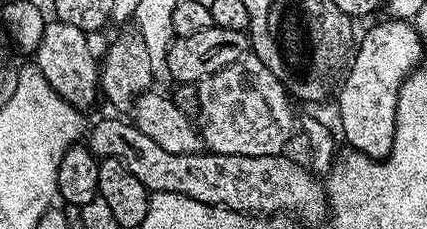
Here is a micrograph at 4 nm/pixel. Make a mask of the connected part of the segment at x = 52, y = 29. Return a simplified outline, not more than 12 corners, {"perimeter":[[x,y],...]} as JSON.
{"perimeter":[[47,21],[33,63],[78,109],[101,95],[88,32]]}

